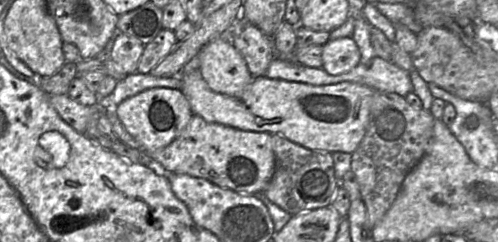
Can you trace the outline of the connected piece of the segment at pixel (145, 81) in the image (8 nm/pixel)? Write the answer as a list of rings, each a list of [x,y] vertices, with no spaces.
[[[135,72],[117,81],[113,92],[104,98],[97,98],[97,102],[101,107],[107,108],[110,105],[118,105],[123,100],[154,87],[182,90],[181,75],[156,77],[150,73]]]

